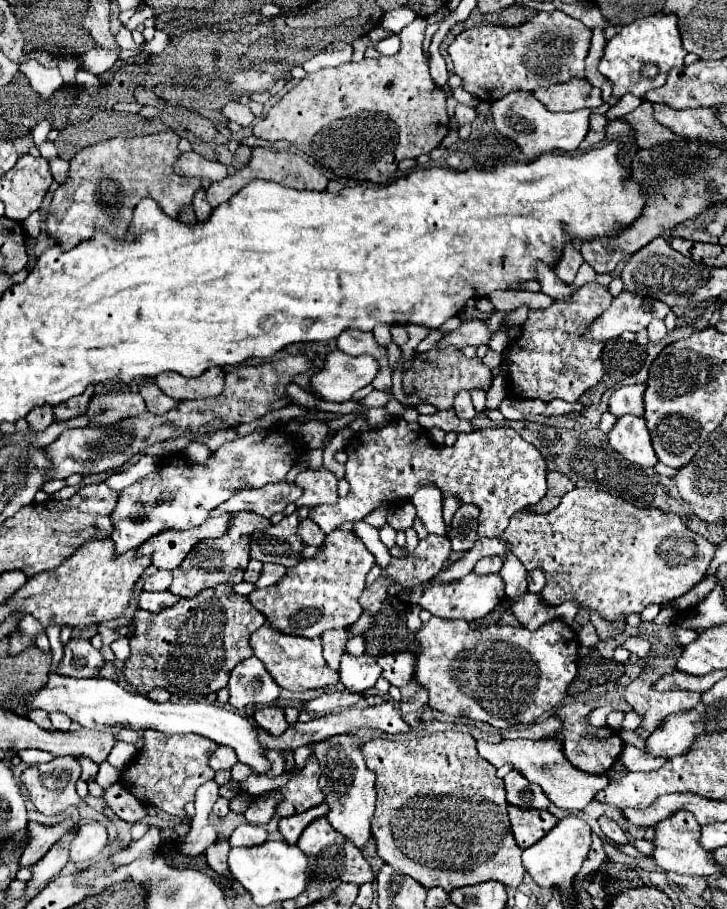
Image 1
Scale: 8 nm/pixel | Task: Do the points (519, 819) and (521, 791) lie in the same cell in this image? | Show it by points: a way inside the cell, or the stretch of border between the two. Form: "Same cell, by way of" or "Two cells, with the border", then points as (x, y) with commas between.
Two cells, with the border (509, 805), (512, 805), (513, 807), (518, 807), (519, 809), (548, 809)

